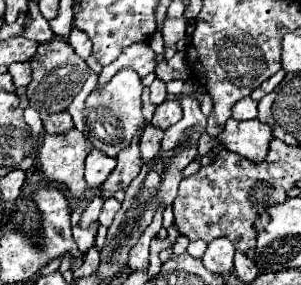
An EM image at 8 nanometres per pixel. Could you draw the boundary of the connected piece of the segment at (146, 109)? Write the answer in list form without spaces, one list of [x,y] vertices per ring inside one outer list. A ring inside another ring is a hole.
[[[144,87],[142,96],[141,96],[141,98],[142,98],[142,113],[145,117],[145,119],[148,121],[148,123],[151,123],[156,106],[151,103],[149,94],[150,94],[149,87]]]

